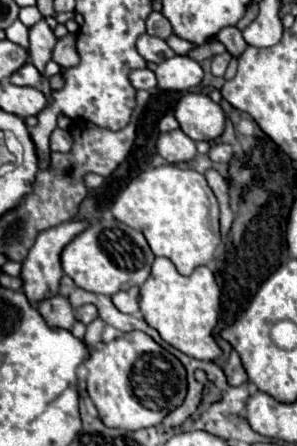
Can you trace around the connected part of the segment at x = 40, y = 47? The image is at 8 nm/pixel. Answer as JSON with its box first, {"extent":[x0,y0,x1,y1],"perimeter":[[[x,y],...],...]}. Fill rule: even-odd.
{"extent":[29,20,57,72],"perimeter":[[[41,20],[29,28],[29,52],[31,52],[31,62],[35,64],[37,70],[41,70],[41,72],[45,70],[47,60],[51,60],[55,42],[57,42],[57,38],[53,36],[53,32],[45,20]]]}

